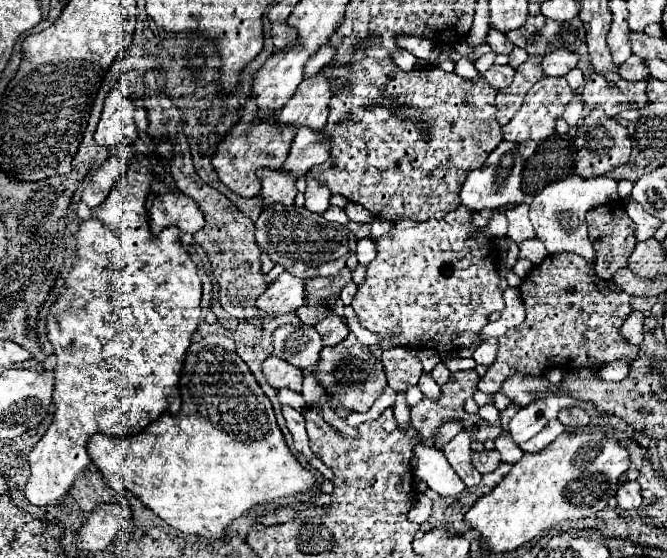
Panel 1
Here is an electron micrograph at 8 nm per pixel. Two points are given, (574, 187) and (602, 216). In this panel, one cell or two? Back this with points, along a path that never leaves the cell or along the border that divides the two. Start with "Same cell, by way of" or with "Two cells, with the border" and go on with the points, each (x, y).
Two cells, with the border (594, 262), (596, 254), (589, 238), (589, 231), (587, 230), (586, 213), (596, 209), (596, 207), (621, 200)

